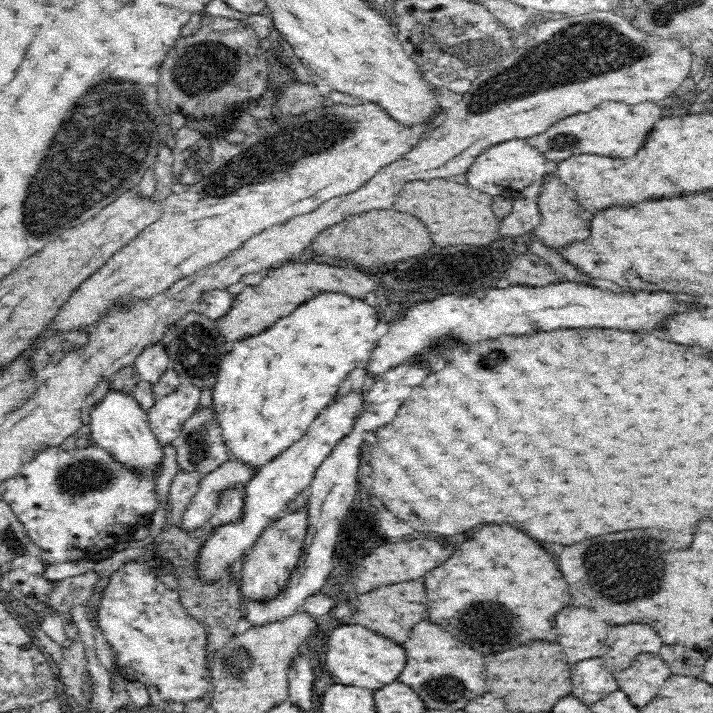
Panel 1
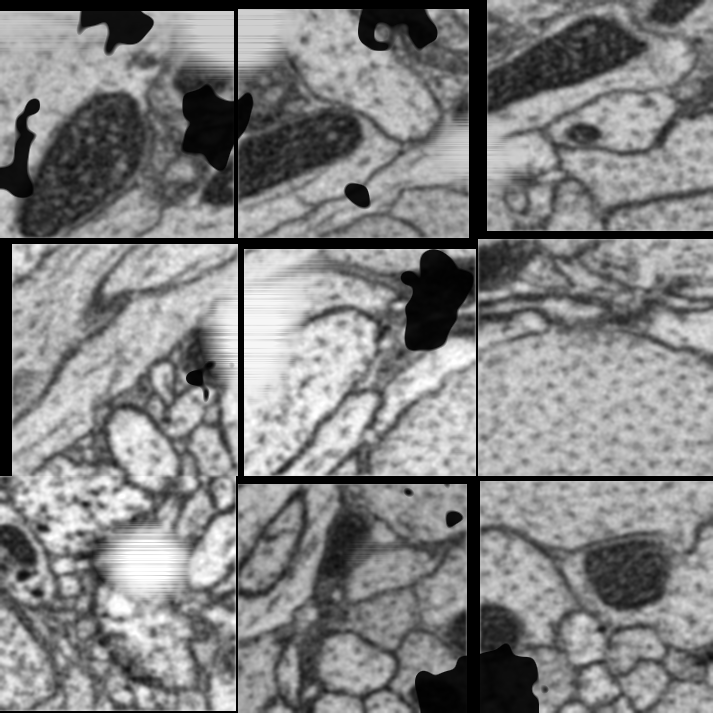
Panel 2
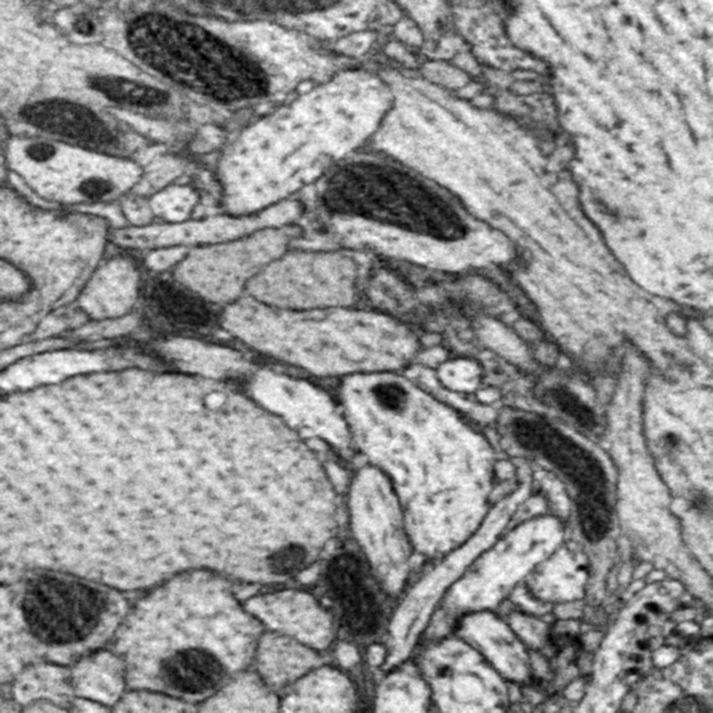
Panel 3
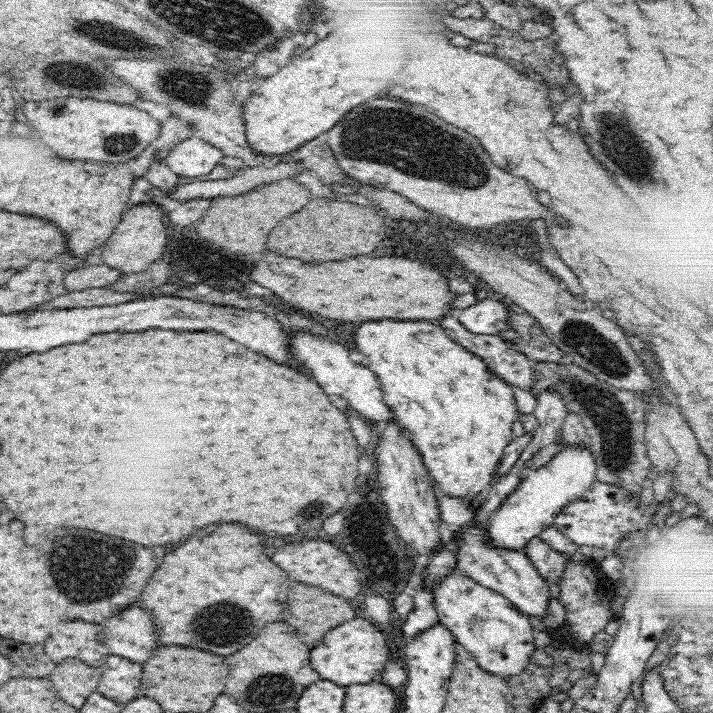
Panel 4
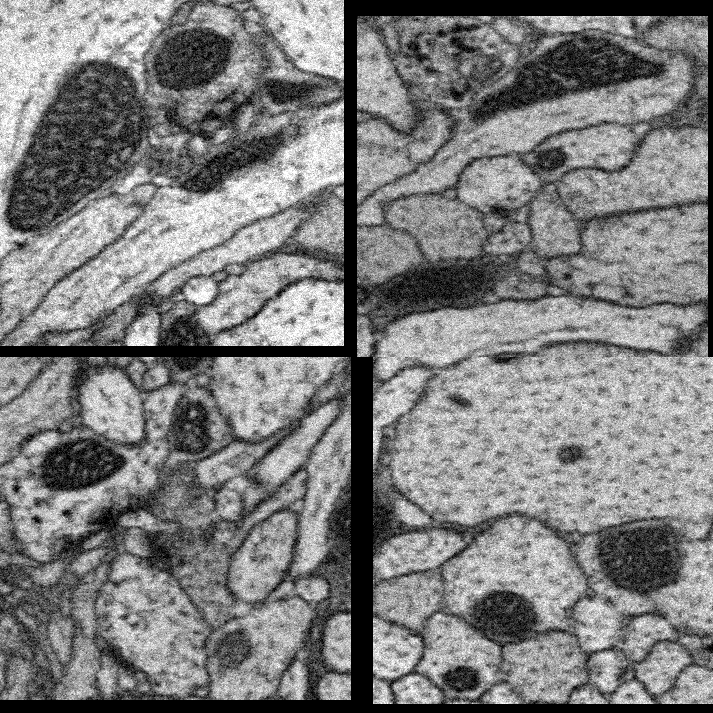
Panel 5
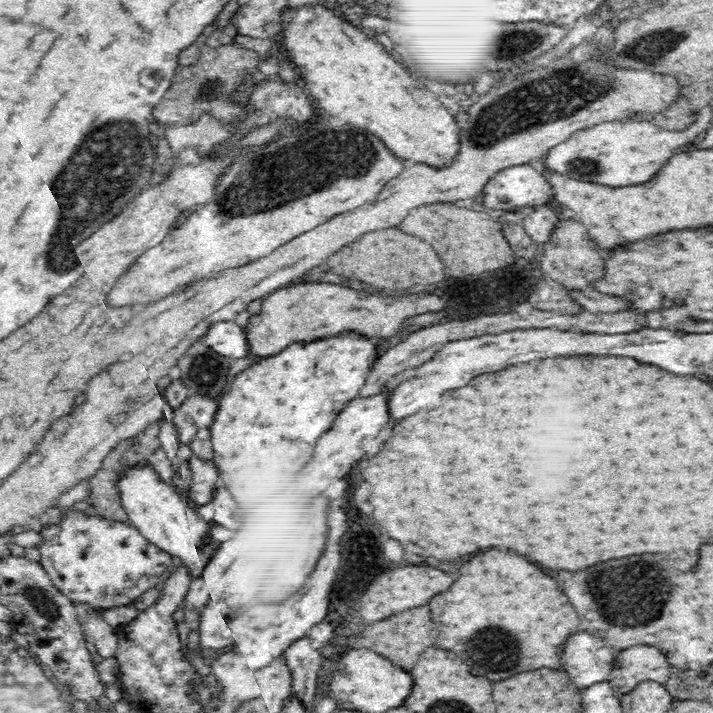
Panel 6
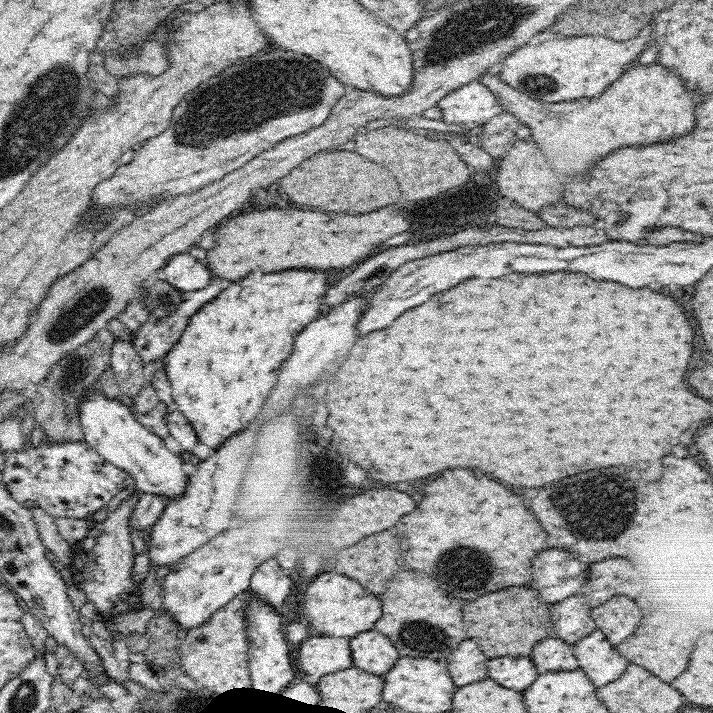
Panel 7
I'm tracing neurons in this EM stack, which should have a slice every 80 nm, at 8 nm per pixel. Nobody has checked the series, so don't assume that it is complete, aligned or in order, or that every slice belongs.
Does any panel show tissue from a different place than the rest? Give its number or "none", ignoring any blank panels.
none

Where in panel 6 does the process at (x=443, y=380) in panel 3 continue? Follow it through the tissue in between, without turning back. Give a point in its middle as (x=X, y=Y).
(x=225, y=337)

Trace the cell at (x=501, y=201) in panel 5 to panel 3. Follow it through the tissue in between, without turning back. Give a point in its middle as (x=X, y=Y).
(x=174, y=204)

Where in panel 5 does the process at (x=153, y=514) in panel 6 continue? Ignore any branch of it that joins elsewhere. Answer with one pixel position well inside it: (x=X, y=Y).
(x=112, y=406)

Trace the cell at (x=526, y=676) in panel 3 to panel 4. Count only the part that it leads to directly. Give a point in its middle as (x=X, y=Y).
(x=510, y=573)

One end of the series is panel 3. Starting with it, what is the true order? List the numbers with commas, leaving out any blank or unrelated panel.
3, 4, 7, 6, 2, 1, 5

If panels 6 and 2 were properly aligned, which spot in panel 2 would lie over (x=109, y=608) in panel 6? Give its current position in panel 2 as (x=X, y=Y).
(x=90, y=553)

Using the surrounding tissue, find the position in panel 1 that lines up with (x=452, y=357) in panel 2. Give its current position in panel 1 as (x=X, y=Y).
(x=446, y=346)

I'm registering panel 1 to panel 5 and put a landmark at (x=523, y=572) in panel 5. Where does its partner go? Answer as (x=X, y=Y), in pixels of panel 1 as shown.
(x=507, y=582)

